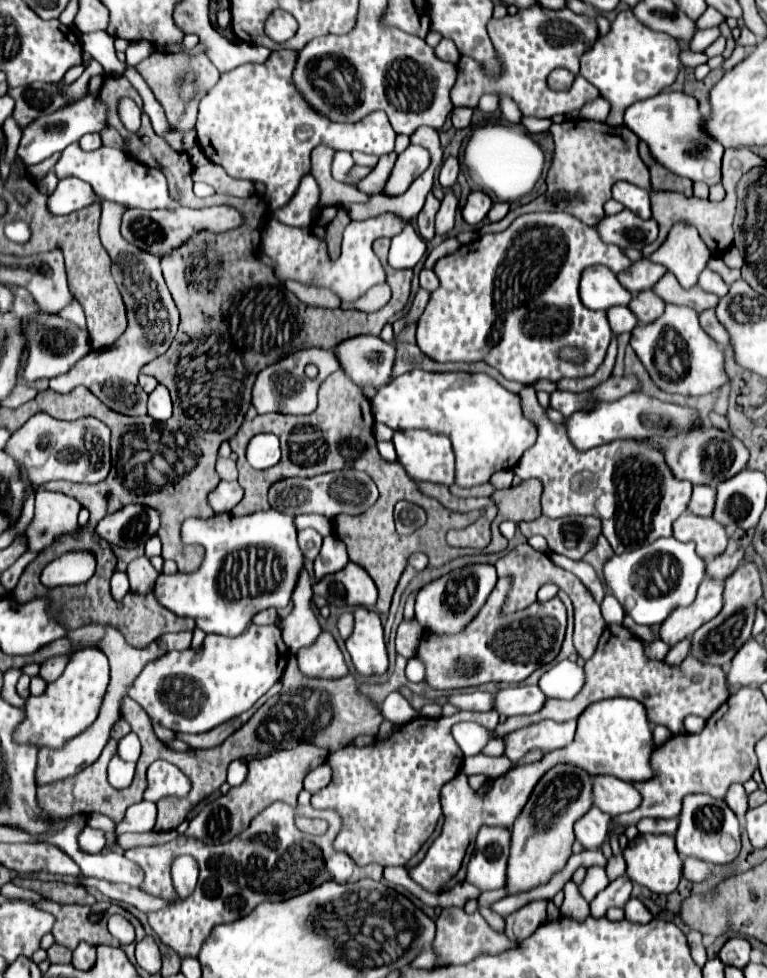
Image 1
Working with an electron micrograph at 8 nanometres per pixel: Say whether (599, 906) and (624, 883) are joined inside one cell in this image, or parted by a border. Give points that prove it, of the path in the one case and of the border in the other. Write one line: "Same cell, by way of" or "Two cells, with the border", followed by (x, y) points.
Same cell, by way of (609, 892)

